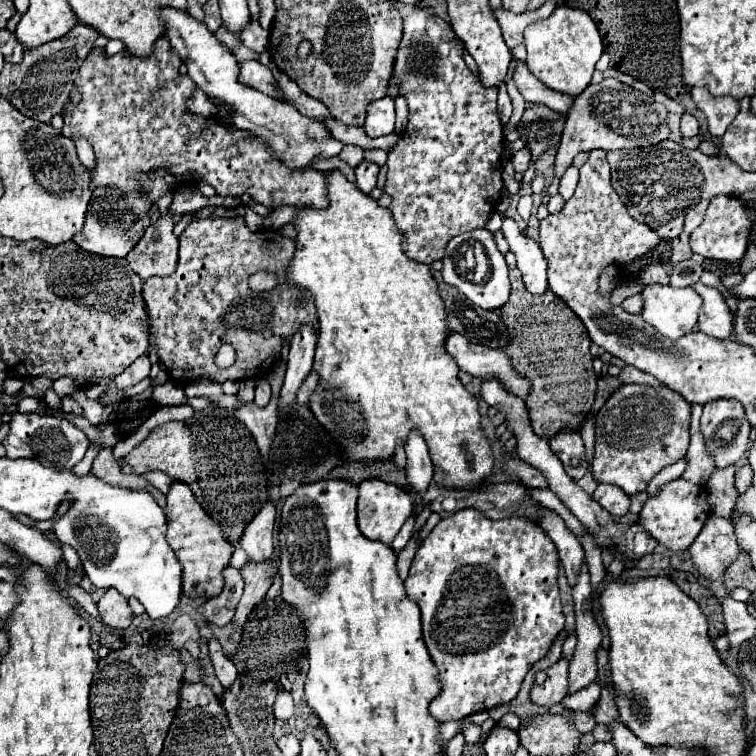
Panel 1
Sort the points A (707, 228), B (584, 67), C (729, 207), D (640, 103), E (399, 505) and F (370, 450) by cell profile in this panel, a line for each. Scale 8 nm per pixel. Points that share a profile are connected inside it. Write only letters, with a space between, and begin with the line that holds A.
A C
B
D
E
F

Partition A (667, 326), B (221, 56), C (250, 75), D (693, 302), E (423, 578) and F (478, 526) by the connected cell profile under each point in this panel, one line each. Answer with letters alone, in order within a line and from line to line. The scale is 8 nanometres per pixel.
A D
B
C
E F

